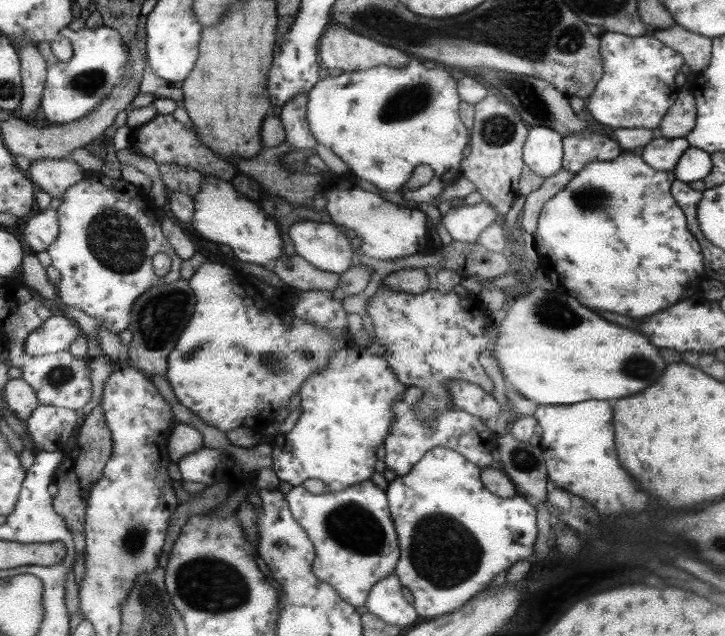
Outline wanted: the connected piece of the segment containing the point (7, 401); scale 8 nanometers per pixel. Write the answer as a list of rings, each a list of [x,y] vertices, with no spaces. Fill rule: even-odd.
[[[10,379],[1,390],[2,403],[16,413],[19,424],[30,418],[30,415],[40,406],[36,390],[26,381]]]

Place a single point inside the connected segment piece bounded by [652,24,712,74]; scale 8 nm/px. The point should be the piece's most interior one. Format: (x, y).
(695, 48)

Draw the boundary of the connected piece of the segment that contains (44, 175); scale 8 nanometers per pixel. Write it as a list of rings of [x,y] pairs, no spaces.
[[[42,158],[30,167],[30,180],[51,198],[62,197],[73,184],[80,183],[88,174],[72,158]]]

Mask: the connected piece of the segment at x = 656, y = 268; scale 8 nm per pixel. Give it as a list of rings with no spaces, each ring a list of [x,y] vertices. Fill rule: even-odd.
[[[624,151],[617,159],[611,161],[594,161],[588,163],[586,168],[575,173],[572,180],[568,182],[565,189],[558,192],[551,200],[548,200],[539,215],[537,223],[537,232],[534,237],[534,246],[539,257],[539,267],[544,270],[548,280],[554,285],[554,289],[562,288],[566,292],[570,292],[570,296],[578,296],[578,300],[582,300],[582,304],[586,306],[596,306],[594,310],[604,310],[604,312],[616,312],[622,316],[630,316],[630,318],[646,318],[652,314],[658,314],[662,310],[668,310],[670,306],[678,304],[696,292],[701,291],[700,288],[702,278],[704,276],[705,260],[702,255],[702,247],[698,243],[698,239],[690,233],[687,226],[687,219],[684,211],[678,207],[671,194],[672,182],[676,176],[673,172],[660,171],[650,167],[646,161],[638,155],[634,155],[631,151]]]

